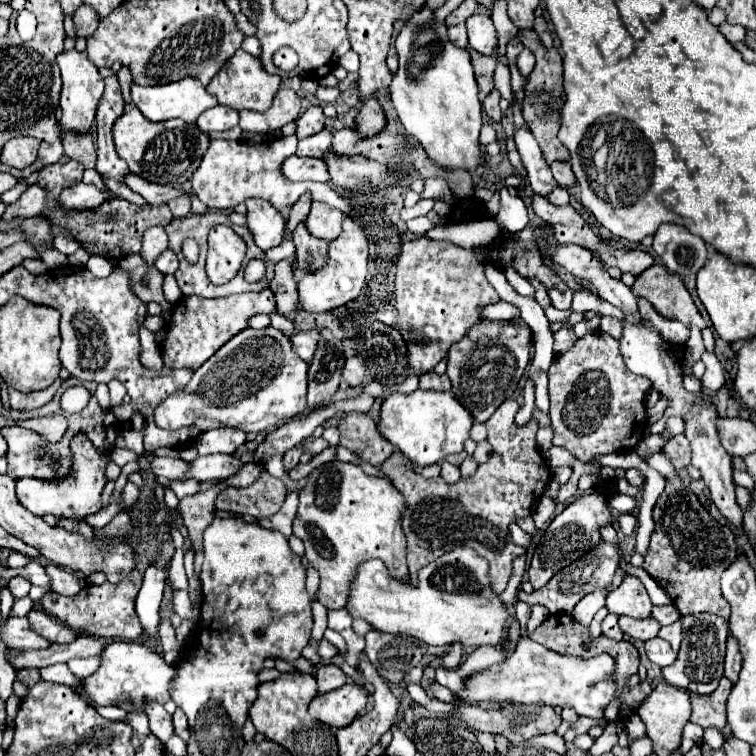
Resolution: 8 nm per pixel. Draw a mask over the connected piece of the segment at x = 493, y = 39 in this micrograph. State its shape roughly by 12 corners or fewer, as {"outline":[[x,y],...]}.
{"outline":[[488,14],[466,20],[470,46],[492,54],[498,34]]}

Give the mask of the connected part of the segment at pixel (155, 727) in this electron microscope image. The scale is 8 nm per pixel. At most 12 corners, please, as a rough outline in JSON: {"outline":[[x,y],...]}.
{"outline":[[146,702],[150,730],[160,742],[174,734],[172,716],[162,704]]}

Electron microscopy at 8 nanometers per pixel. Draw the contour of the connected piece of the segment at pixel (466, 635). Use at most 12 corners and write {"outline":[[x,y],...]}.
{"outline":[[460,546],[418,586],[358,568],[346,610],[430,646],[508,642],[486,560]]}

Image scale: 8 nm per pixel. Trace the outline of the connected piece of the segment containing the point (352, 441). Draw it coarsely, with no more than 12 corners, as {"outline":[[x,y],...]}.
{"outline":[[368,414],[338,422],[340,444],[372,466],[394,452]]}

